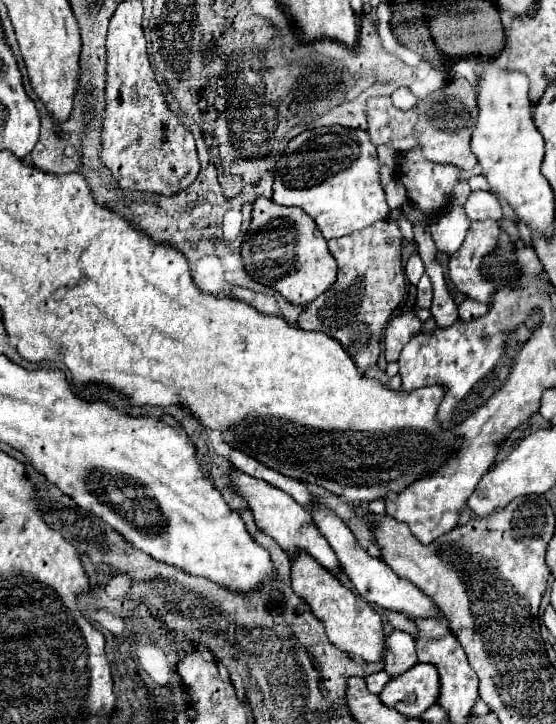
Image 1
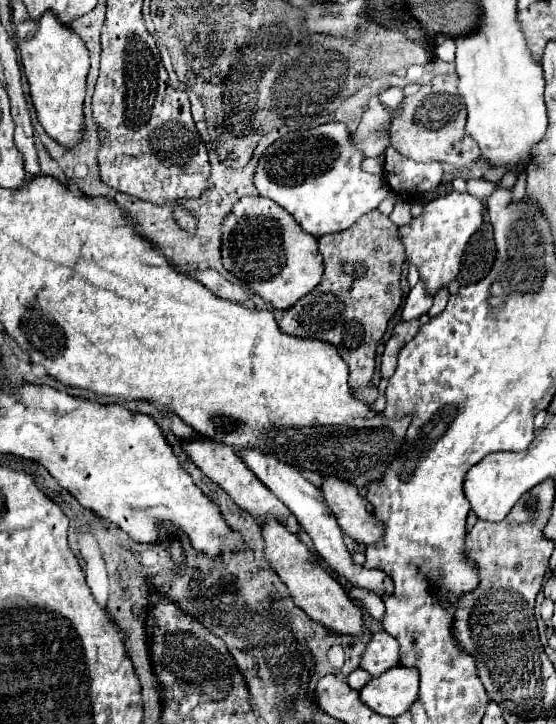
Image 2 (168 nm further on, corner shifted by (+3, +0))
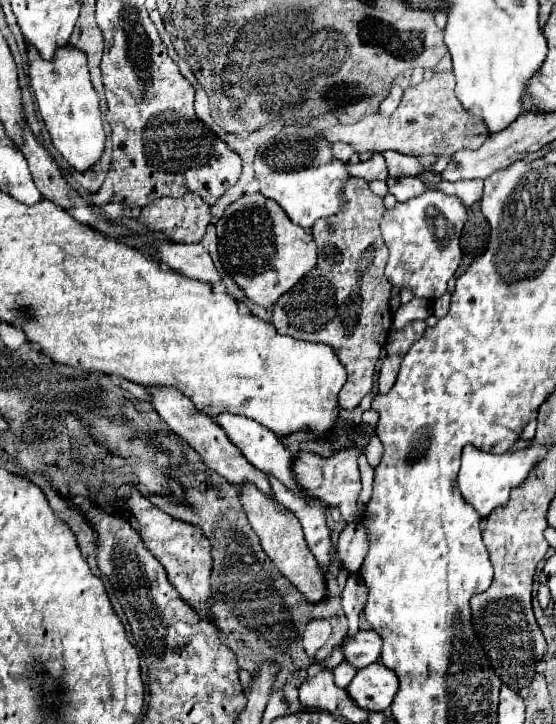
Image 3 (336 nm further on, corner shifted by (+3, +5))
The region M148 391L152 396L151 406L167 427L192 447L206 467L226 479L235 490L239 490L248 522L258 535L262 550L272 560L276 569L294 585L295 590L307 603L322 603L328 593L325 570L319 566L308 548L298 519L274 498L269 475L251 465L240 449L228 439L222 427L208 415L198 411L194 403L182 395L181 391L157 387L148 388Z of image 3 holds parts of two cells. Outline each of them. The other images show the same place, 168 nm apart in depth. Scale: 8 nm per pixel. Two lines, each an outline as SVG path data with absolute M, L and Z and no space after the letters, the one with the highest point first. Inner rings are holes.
M148 388L152 396L151 406L160 415L161 419L168 425L169 429L181 437L192 449L199 455L204 462L204 465L210 470L218 473L222 478L226 479L230 485L234 486L235 490L241 490L244 485L254 485L264 493L264 495L274 498L271 491L269 475L259 471L254 465L245 458L240 452L240 449L228 439L228 435L208 415L202 414L198 408L194 407L194 403L181 391L173 388Z
M244 485L239 492L248 522L250 522L254 533L258 535L260 546L266 556L272 560L282 576L294 585L295 590L305 598L307 603L314 605L322 603L324 596L328 593L325 570L319 566L318 561L308 548L298 519L275 498L264 495L254 485Z

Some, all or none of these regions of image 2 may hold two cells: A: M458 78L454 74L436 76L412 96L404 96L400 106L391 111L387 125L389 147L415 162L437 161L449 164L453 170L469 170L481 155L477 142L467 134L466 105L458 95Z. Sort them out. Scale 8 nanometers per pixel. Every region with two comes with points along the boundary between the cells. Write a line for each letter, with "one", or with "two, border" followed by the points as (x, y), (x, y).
A: one

